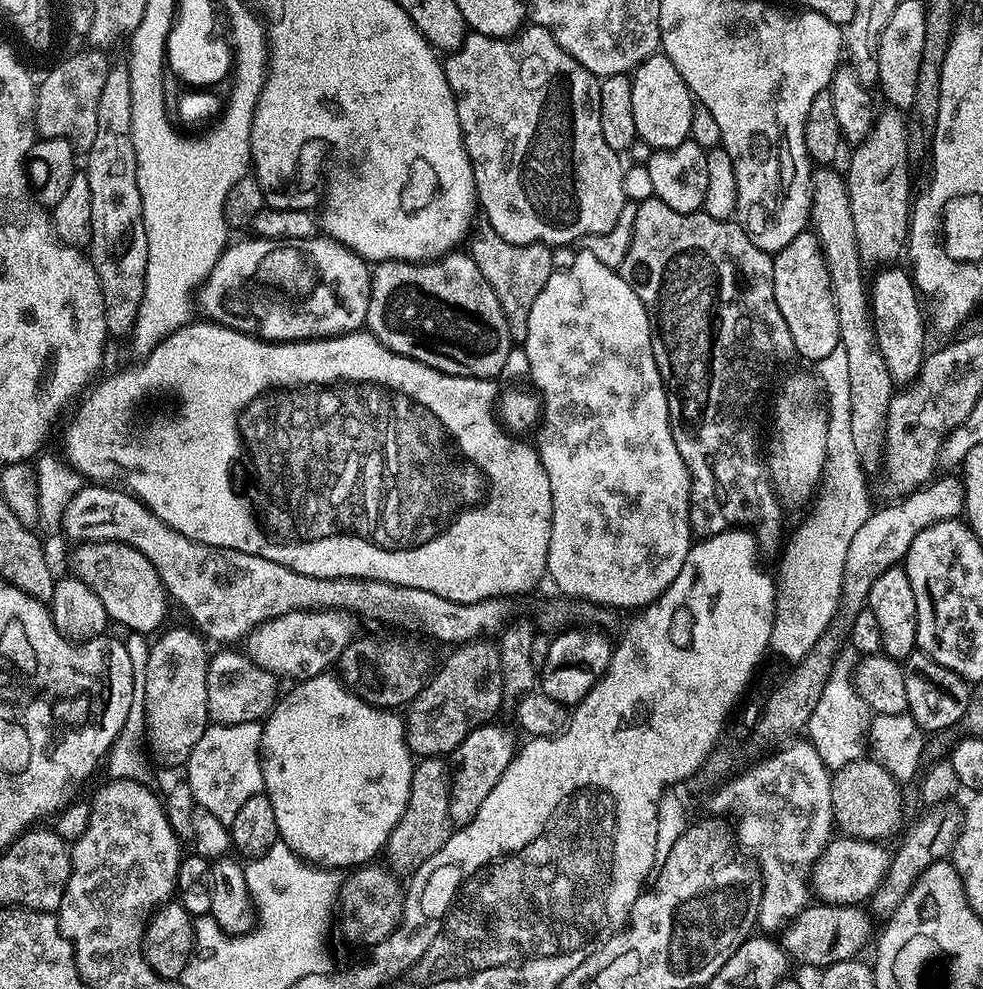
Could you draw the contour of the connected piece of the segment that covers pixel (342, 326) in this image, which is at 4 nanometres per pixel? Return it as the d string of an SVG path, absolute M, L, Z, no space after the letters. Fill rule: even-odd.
M324 234L309 240L251 239L229 243L214 270L210 270L204 283L199 285L198 308L208 315L205 317L211 323L269 342L326 340L330 336L359 332L365 327L372 289L369 261Z

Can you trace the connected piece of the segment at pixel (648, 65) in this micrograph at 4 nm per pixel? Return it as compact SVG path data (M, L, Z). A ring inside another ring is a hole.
M663 52L648 56L633 71L631 81L637 137L644 139L657 151L673 148L689 139L696 102L678 68L670 62L668 56Z

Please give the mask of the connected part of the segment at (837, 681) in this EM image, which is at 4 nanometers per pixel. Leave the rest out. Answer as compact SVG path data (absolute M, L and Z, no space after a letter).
M837 673L828 680L818 706L808 719L806 734L831 771L846 766L847 762L859 761L865 755L871 717L872 713L865 700L854 690L851 679L845 673Z

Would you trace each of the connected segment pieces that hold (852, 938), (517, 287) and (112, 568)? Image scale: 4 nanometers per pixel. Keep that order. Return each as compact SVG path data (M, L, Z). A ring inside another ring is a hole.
M812 902L793 920L788 921L782 932L782 947L795 963L797 960L800 964L809 964L815 970L823 970L840 960L859 957L860 951L868 944L868 935L872 932L871 923L873 921L863 907Z
M487 222L481 223L481 228L475 229L471 237L472 249L470 255L472 261L482 270L486 282L498 294L498 302L502 306L502 314L506 318L506 326L510 330L510 338L513 342L522 342L528 333L530 322L530 306L534 306L534 298L542 294L542 286L552 277L554 269L551 266L552 248L547 244L515 244L506 242L502 234L495 232Z
M90 540L73 548L76 548L72 552L75 579L86 582L102 598L102 606L111 619L113 616L132 632L155 633L161 627L170 600L154 566L138 549L117 544L115 540Z

